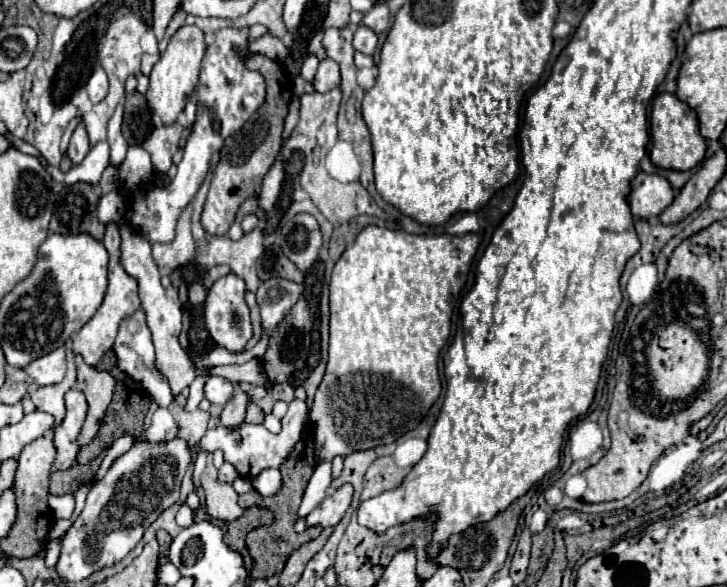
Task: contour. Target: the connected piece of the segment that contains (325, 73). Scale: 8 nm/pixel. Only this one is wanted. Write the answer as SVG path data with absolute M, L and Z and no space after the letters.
M324 58L318 66L316 78L314 78L314 88L316 92L330 92L340 84L340 70L338 64L330 58Z

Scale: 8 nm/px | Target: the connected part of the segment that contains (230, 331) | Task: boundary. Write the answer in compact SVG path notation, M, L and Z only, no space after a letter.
M228 274L212 284L212 288L206 294L206 302L204 302L204 324L206 324L210 338L214 340L216 346L222 346L232 354L244 352L244 346L252 338L250 310L244 300L244 292L246 292L244 282L236 274Z

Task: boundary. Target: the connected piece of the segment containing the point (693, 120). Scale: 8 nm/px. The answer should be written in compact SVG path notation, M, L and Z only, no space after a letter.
M662 92L652 100L652 116L650 116L650 134L652 134L652 152L650 158L660 168L670 170L690 170L704 160L706 140L698 134L698 116L696 112L680 102L674 94Z

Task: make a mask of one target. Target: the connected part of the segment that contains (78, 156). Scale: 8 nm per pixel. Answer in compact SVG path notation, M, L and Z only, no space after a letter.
M80 122L78 128L74 130L72 134L72 140L70 140L70 146L68 146L68 158L72 160L72 166L78 166L86 154L90 152L90 144L88 144L88 132L84 128L84 124Z

